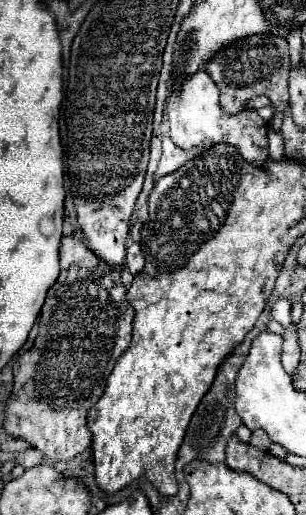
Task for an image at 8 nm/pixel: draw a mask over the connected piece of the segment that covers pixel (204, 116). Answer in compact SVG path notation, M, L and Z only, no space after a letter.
M205 71L185 79L179 95L173 93L167 97L167 117L173 143L185 151L203 143L227 143L255 167L263 167L267 161L267 123L261 119L257 109L247 109L241 115L223 113L219 107L219 89Z

